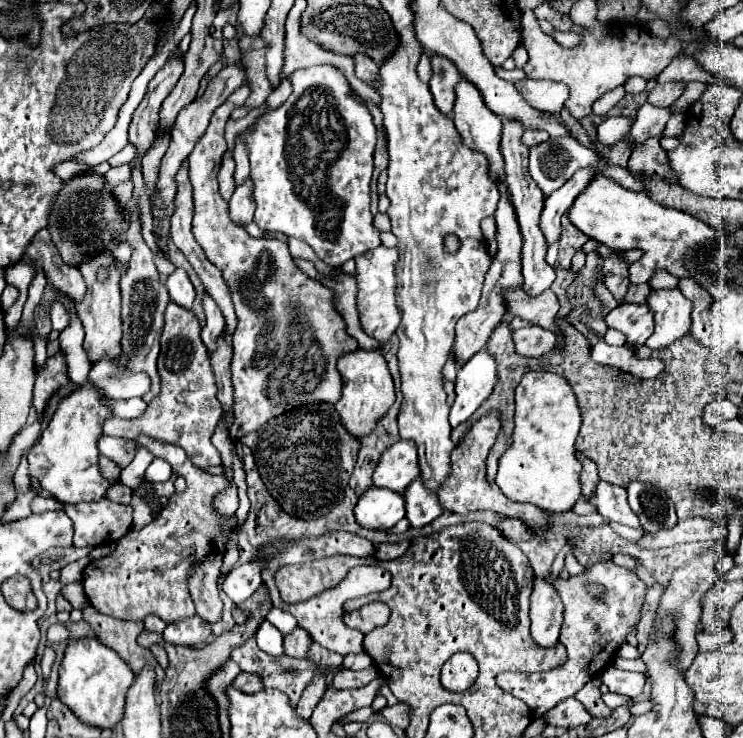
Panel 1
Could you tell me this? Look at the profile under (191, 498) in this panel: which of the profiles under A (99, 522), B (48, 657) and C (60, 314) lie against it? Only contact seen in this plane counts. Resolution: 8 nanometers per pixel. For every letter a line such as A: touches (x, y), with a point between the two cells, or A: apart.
A: touches (123, 534)
B: apart
C: apart

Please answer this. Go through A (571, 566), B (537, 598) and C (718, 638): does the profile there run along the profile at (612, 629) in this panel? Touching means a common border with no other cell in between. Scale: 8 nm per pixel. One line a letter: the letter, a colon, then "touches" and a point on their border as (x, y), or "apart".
A: touches (578, 574)
B: touches (562, 602)
C: apart

